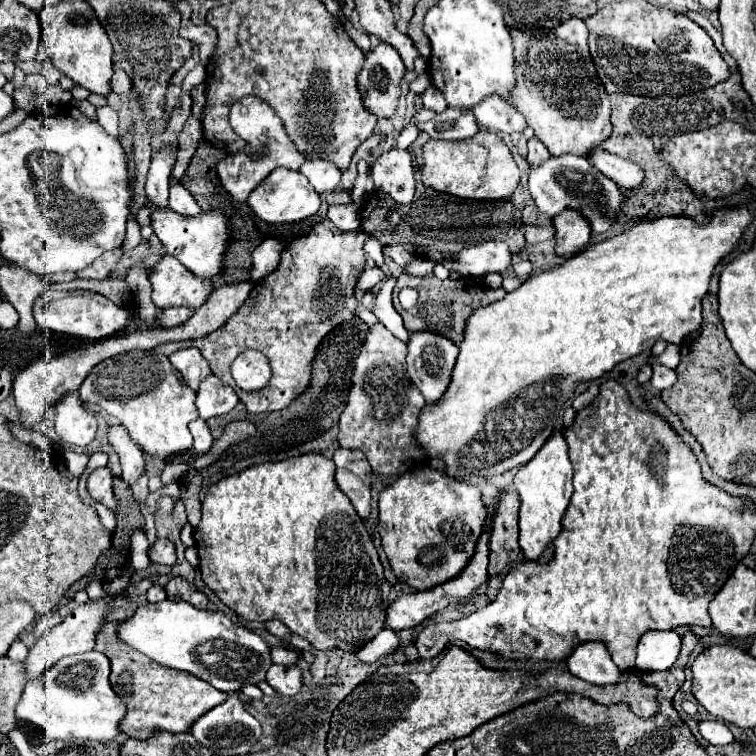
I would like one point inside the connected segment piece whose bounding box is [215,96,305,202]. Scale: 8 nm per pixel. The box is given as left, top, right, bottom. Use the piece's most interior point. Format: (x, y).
(268, 147)

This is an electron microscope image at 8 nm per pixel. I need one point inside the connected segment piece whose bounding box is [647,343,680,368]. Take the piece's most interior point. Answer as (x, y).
(669, 358)

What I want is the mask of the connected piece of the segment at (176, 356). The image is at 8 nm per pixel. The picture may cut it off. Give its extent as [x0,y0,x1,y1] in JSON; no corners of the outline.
[169,348,211,390]

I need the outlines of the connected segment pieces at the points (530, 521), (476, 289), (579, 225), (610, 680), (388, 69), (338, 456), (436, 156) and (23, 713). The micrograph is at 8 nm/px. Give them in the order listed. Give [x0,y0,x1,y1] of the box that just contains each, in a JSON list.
[[515,432,573,560],[393,274,507,346],[555,210,591,256],[567,642,621,686],[357,42,405,118],[333,448,371,518],[423,130,519,200],[17,650,125,742]]

